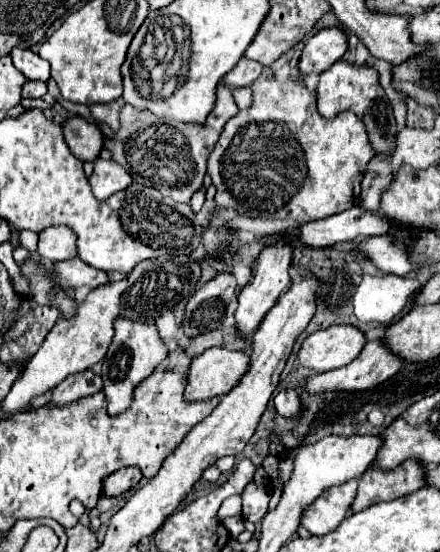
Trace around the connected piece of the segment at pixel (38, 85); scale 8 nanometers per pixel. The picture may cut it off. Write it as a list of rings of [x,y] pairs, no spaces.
[[[27,81],[23,85],[23,97],[41,99],[45,93],[47,93],[47,85],[43,81]]]

